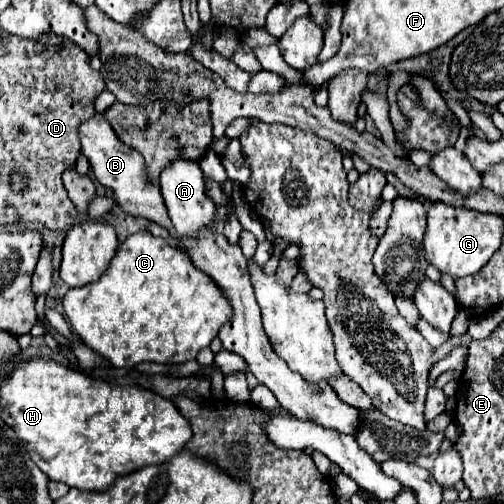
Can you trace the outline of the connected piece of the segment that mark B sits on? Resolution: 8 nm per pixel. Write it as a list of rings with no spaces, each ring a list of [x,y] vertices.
[[[94,114],[92,118],[88,118],[86,122],[82,122],[80,130],[80,144],[82,144],[82,154],[88,158],[96,180],[110,188],[118,200],[118,206],[134,216],[142,216],[148,220],[158,222],[160,226],[164,226],[172,236],[180,238],[178,234],[174,234],[170,218],[166,214],[166,206],[162,202],[162,194],[160,188],[150,184],[146,178],[146,164],[144,158],[140,158],[140,154],[132,148],[128,148],[124,142],[120,142],[112,130],[112,126],[108,126],[108,120],[104,118],[104,114]]]

